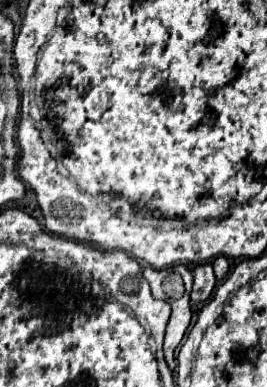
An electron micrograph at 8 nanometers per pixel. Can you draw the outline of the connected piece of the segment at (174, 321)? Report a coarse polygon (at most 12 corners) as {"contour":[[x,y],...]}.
{"contour":[[184,265],[144,269],[152,295],[172,307],[164,355],[172,371],[190,325],[192,273]]}

